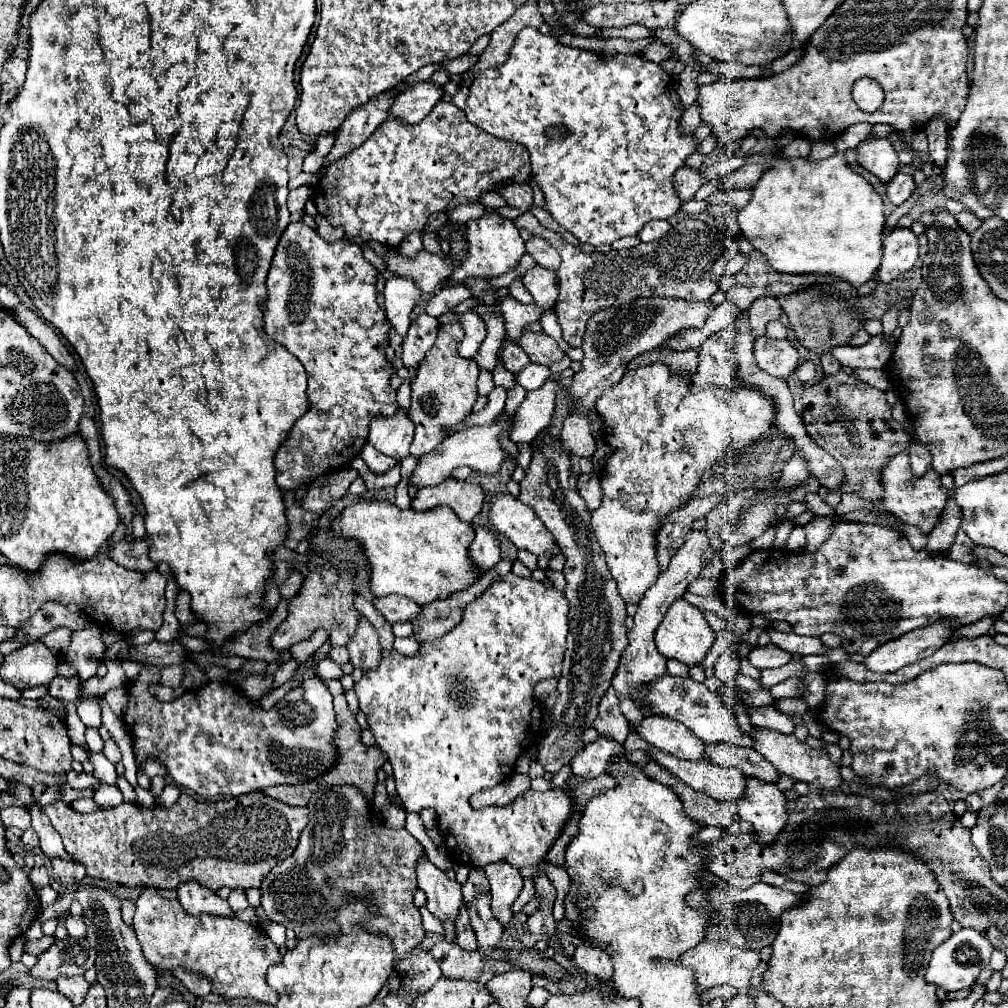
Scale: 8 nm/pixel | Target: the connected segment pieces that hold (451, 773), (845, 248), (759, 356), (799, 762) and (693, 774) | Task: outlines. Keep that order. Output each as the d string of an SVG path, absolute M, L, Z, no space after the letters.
M507 573L465 607L463 621L453 631L429 643L421 643L419 651L411 657L395 649L383 651L379 665L365 669L363 677L355 683L361 711L367 717L377 747L393 765L399 799L407 811L437 811L437 825L453 863L485 867L493 861L509 861L515 867L537 867L555 845L571 815L571 799L561 789L544 792L529 789L505 807L483 807L477 811L469 805L473 793L495 787L511 775L517 757L525 753L530 743L536 744L541 738L543 715L533 687L561 673L565 637L569 631L567 615L569 605L565 595L547 589L531 577Z
M858 123L849 127L841 137L835 140L835 155L833 155L833 157L827 157L827 159L821 159L821 161L809 161L807 157L787 159L787 157L783 157L783 155L779 155L779 153L777 153L775 157L769 157L771 167L769 167L767 171L763 171L761 179L759 179L759 181L755 183L755 187L751 189L753 195L751 195L749 203L739 211L739 227L741 227L743 237L749 239L757 251L761 251L761 253L767 255L767 261L771 263L771 269L773 269L773 271L779 271L779 273L829 273L829 275L835 275L837 279L845 279L845 281L851 283L853 287L863 285L865 281L869 281L869 279L875 275L875 271L877 271L879 265L881 265L881 255L883 255L883 251L881 251L881 237L883 237L883 233L885 233L885 213L883 213L883 207L885 207L885 205L883 205L881 195L875 191L875 187L873 187L867 179L863 179L859 173L855 173L855 171L849 167L847 159L845 159L845 151L849 148L856 148L861 141L865 140L870 135L871 130L872 125L869 123Z
M763 335L755 339L753 351L759 369L779 379L785 379L799 365L797 349L789 343L789 339L771 339Z
M755 727L751 737L753 737L753 749L759 751L767 761L771 761L779 773L789 775L797 781L813 783L813 787L821 787L821 789L835 789L841 785L839 765L829 761L829 755L825 749L811 749L809 745L799 741L795 735L777 733L767 727Z
M647 749L647 755L695 791L701 791L717 801L737 801L745 791L745 775L733 767L721 767L707 759L685 761L657 749Z

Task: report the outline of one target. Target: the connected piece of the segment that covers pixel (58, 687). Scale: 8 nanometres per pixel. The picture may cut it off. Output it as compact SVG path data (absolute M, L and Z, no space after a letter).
M77 675L73 677L55 677L49 683L49 695L55 699L65 699L65 701L75 701L79 695L79 685L81 679L77 679Z

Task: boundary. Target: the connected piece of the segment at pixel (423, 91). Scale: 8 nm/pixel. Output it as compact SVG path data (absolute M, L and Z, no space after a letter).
M429 81L413 85L395 97L393 107L389 109L389 117L399 119L405 125L415 125L429 115L429 111L441 99L441 95L443 89Z

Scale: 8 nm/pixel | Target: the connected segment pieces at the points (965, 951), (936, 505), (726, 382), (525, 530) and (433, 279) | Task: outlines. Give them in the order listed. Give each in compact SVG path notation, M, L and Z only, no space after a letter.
M961 929L959 933L953 933L945 943L941 943L935 951L933 957L927 965L927 973L925 979L945 991L959 991L959 989L967 989L975 983L977 975L981 969L985 969L989 965L989 957L991 957L991 943L981 937L977 931L973 929Z
M901 451L901 455L893 455L883 467L881 467L881 505L891 511L895 517L899 517L907 525L917 525L923 533L929 533L941 515L945 501L947 501L947 489L941 483L941 475L933 469L929 469L921 477L913 477L911 467L909 467L909 453Z
M713 335L699 347L701 361L697 367L697 385L711 383L721 389L733 391L735 387L735 373L737 373L737 359L731 343L723 339L715 339Z
M495 493L489 501L489 529L507 535L517 549L529 549L535 555L559 553L553 535L537 519L535 511L523 505L511 493Z
M389 249L385 269L389 269L395 277L411 279L423 291L423 295L431 295L453 273L449 257L443 259L425 249L415 257L405 257L399 253L399 249Z

